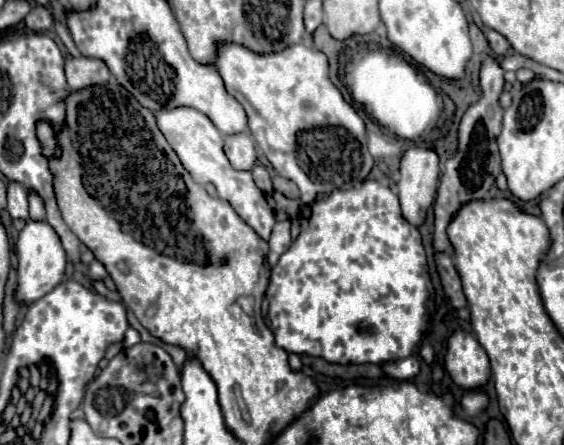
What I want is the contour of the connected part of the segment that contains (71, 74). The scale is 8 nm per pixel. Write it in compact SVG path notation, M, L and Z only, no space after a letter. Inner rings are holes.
M67 57L65 59L67 85L77 91L89 85L103 85L109 81L109 69L101 59L91 57Z

